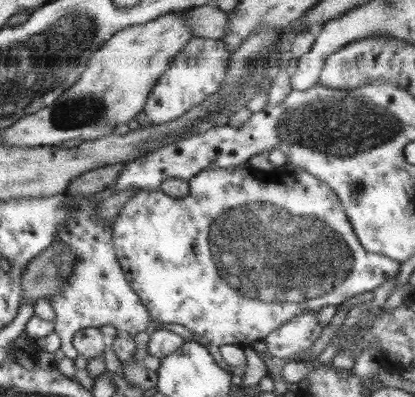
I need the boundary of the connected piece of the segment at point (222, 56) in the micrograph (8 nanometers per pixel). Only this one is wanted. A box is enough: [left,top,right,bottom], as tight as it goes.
[142,36,229,124]

